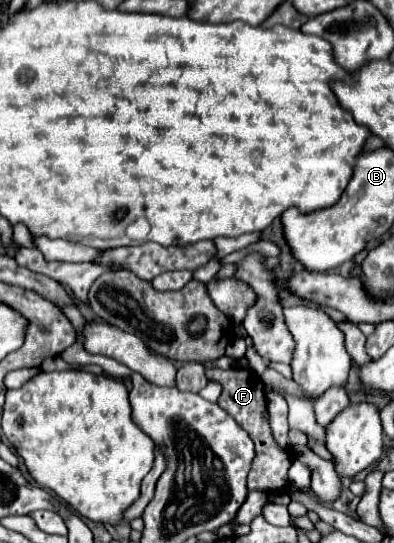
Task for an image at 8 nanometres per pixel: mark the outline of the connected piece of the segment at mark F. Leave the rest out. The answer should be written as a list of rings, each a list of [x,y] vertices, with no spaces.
[[[233,366],[229,370],[221,370],[221,368],[207,368],[205,376],[209,382],[217,382],[223,386],[223,392],[217,400],[217,404],[237,420],[237,424],[243,426],[243,430],[247,430],[247,434],[251,436],[251,440],[255,442],[255,458],[251,462],[251,470],[247,476],[247,484],[249,490],[263,490],[265,494],[281,494],[289,482],[287,472],[295,460],[295,452],[289,448],[279,448],[277,440],[273,438],[271,432],[271,424],[267,418],[267,404],[265,404],[265,386],[261,382],[261,378],[243,366]]]

